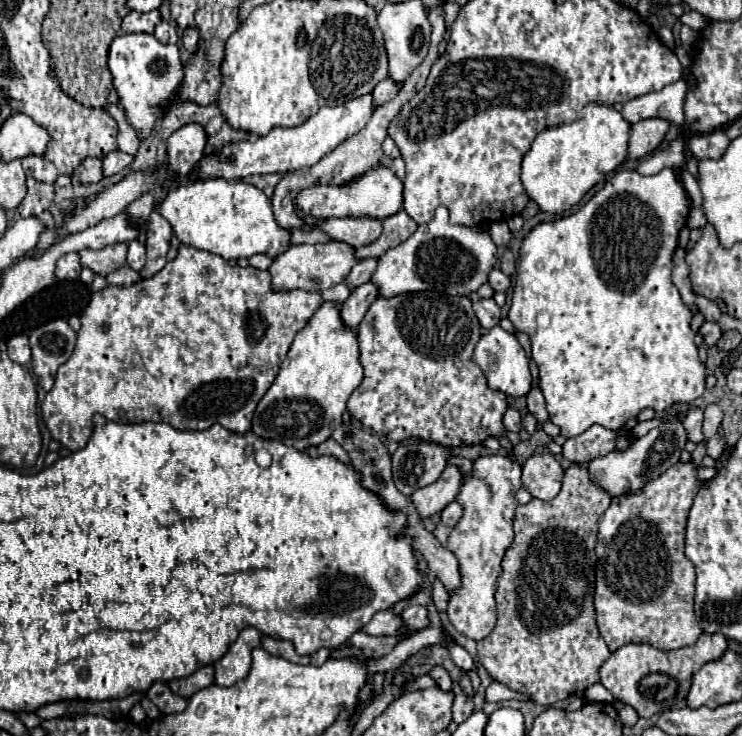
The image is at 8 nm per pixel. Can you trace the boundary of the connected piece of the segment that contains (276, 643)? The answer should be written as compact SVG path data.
M263 637L261 639L261 647L273 655L281 655L293 663L301 663L301 665L307 665L309 657L301 657L297 655L295 647L291 641L283 641L283 639L273 639L273 637Z

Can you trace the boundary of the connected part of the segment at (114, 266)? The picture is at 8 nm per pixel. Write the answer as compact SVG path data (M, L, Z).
M115 243L115 245L107 245L103 249L83 249L81 253L81 265L89 267L93 273L107 277L109 273L117 271L119 267L125 265L125 257L127 257L127 245L125 243Z

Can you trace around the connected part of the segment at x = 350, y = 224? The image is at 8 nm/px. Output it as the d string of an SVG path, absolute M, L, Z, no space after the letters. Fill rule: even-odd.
M329 219L321 223L321 229L335 241L343 241L351 247L365 247L381 237L381 221L365 219Z

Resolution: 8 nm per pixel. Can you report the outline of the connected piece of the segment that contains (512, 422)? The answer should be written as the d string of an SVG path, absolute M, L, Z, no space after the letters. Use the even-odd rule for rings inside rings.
M507 407L505 415L503 415L503 423L507 427L507 431L521 431L521 417L519 411L515 407Z

